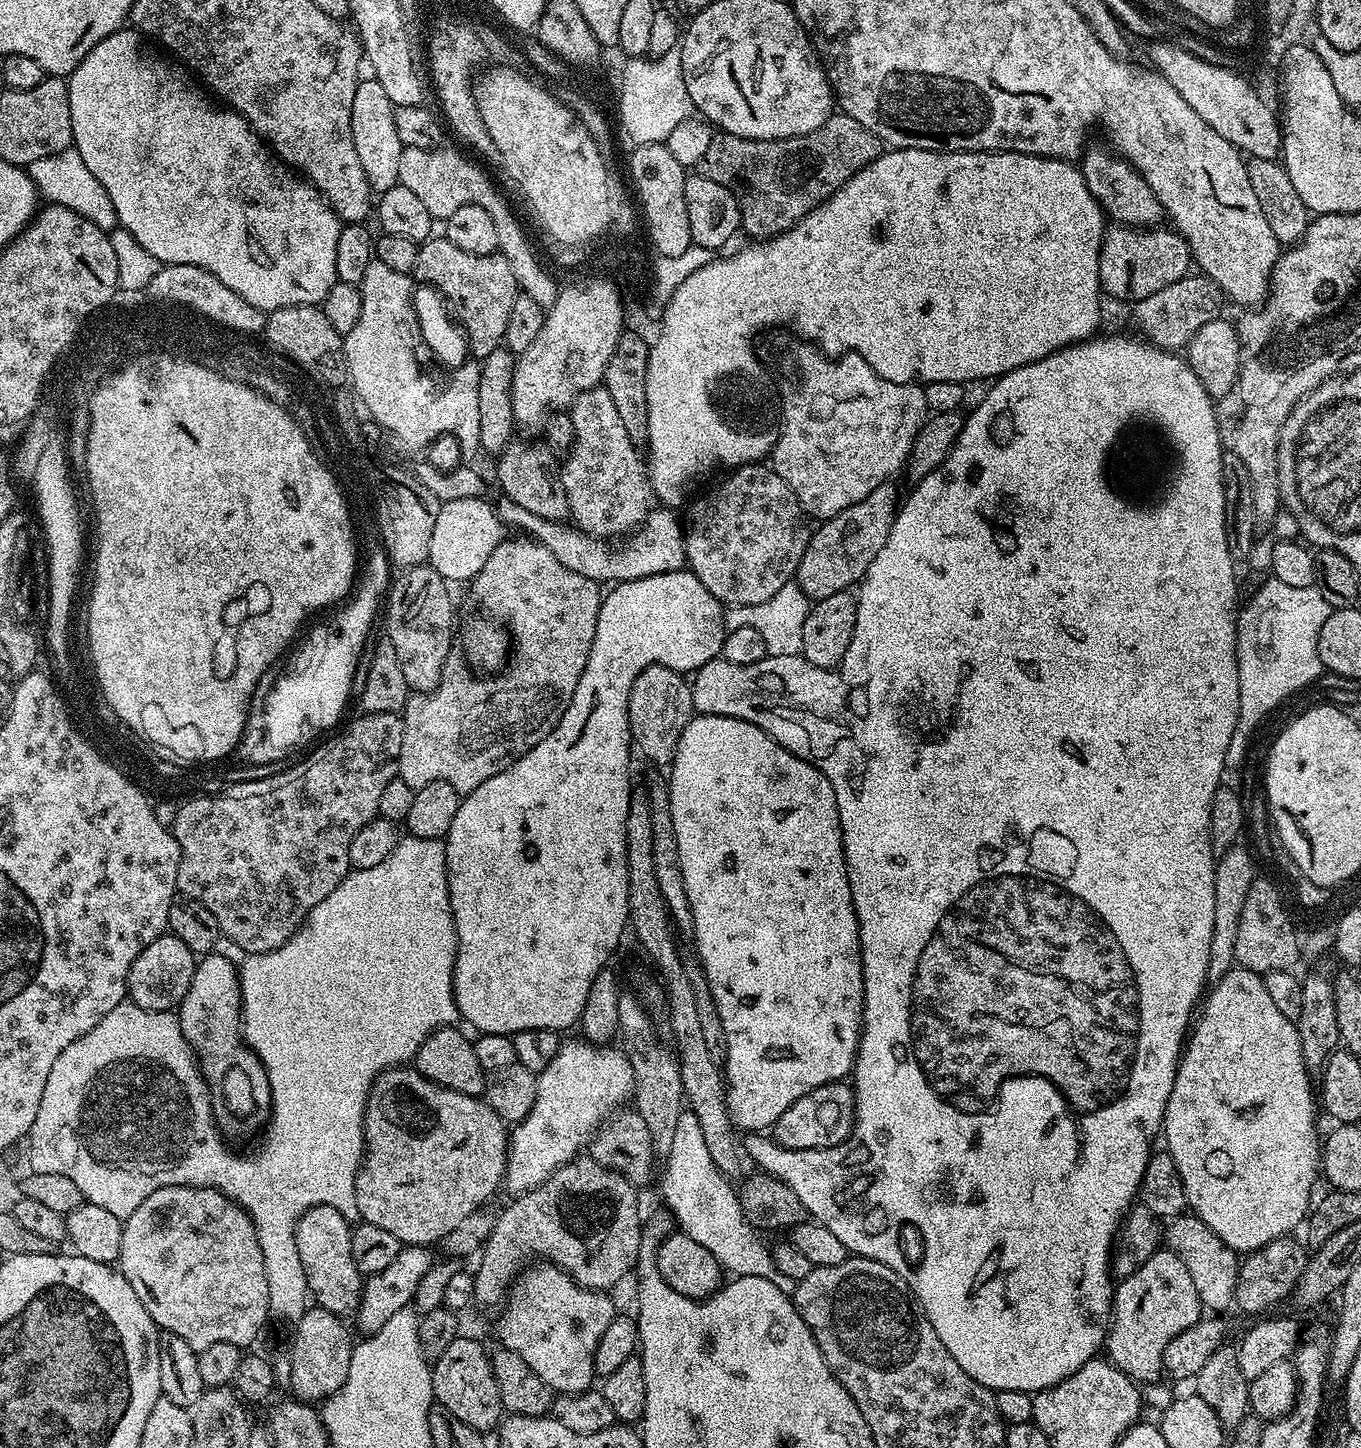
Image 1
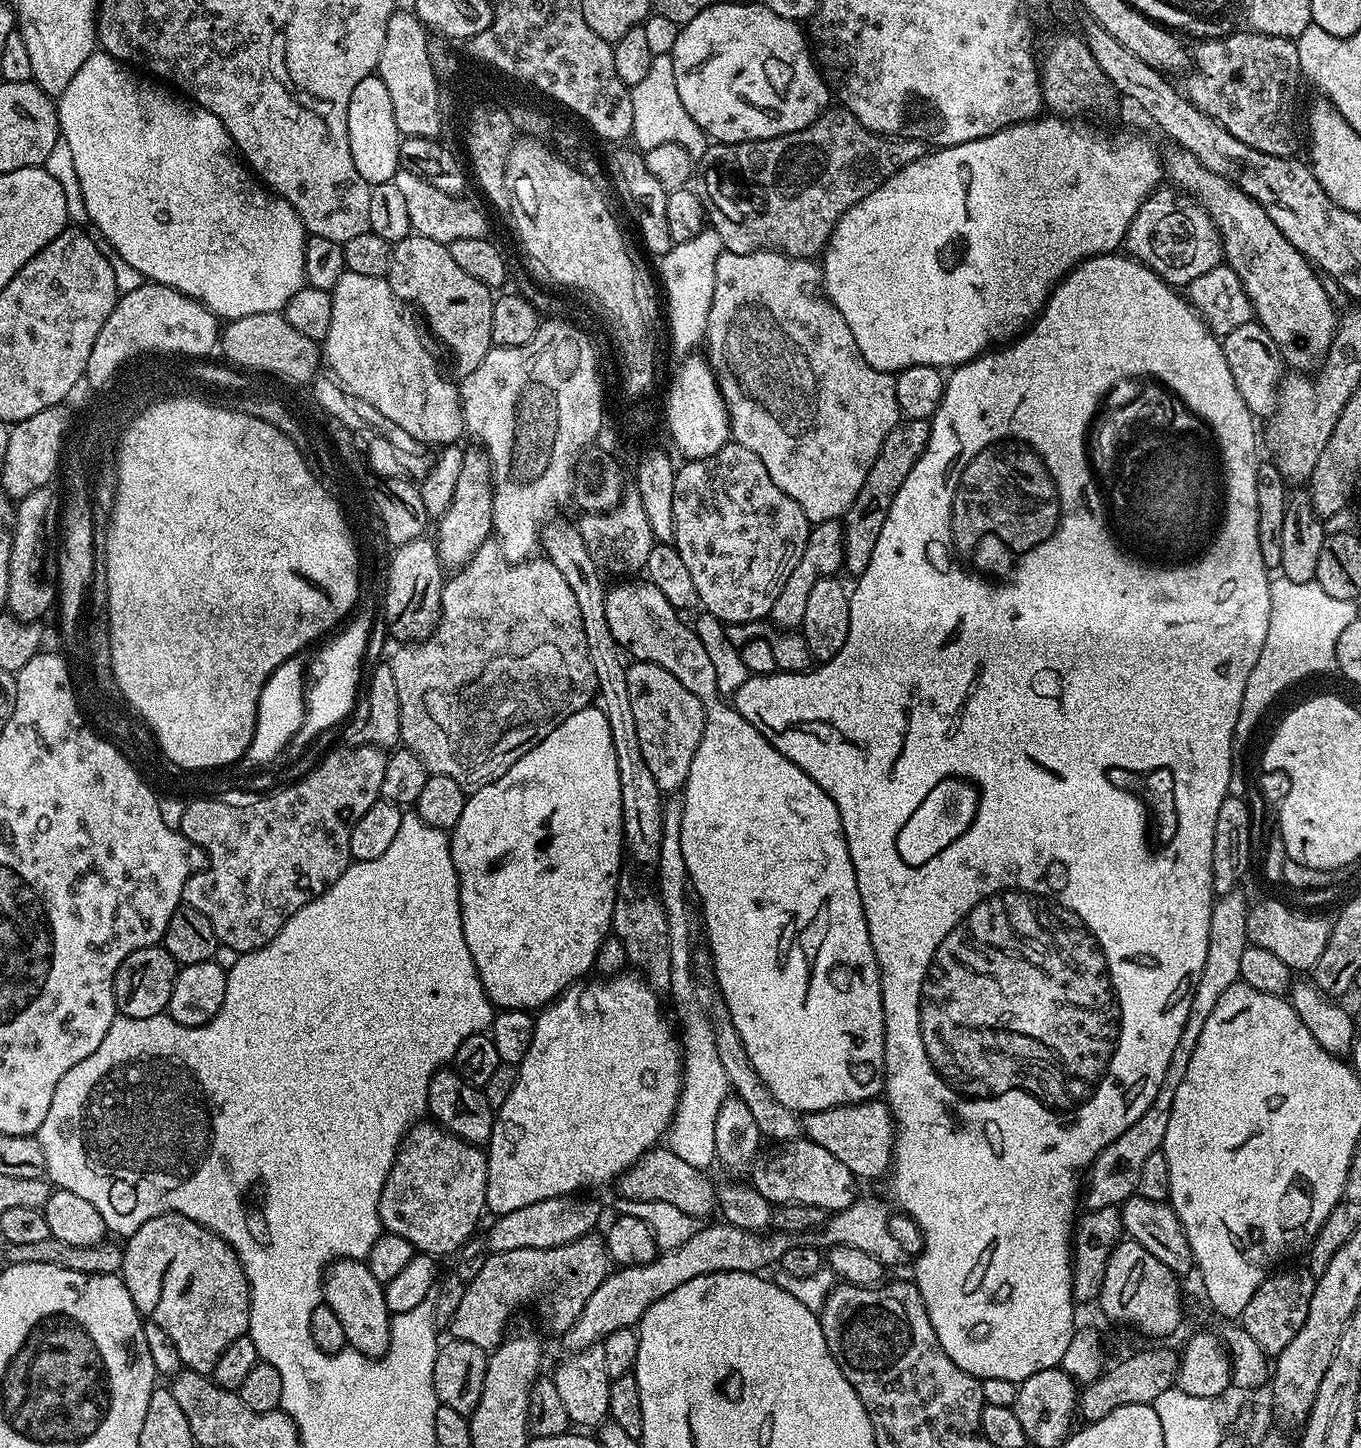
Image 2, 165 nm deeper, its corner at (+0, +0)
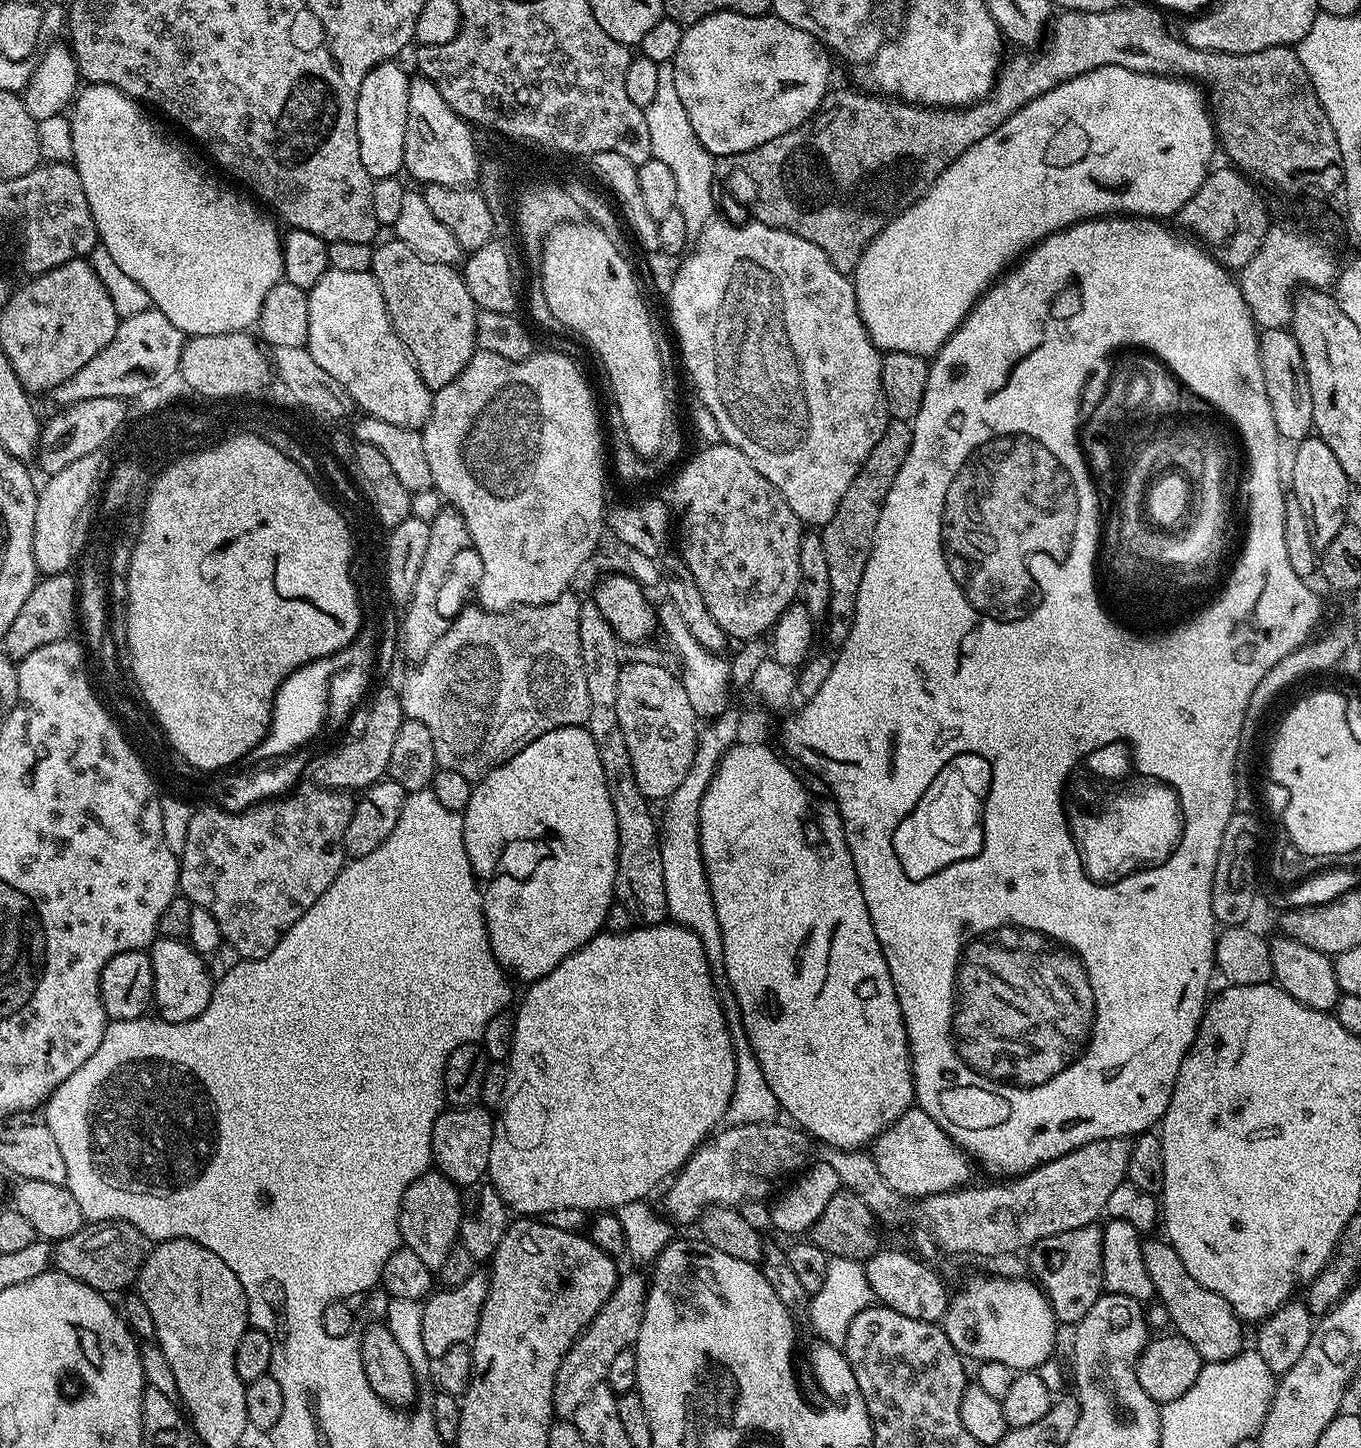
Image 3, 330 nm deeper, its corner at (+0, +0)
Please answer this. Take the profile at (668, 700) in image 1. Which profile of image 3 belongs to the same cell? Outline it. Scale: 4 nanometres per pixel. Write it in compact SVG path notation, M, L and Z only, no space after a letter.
M648 660L625 663L618 674L618 722L626 738L626 747L630 750L630 766L634 766L638 790L642 790L649 802L667 800L674 790L678 790L678 786L682 786L682 778L686 778L696 753L698 719L694 707L690 706L681 677L675 671L672 673L670 669L651 664Z

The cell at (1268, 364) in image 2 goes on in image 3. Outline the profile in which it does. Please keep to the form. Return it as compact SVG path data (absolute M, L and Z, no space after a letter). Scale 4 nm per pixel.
M1266 328L1259 333L1258 358L1262 362L1262 378L1266 382L1266 398L1270 398L1270 410L1274 412L1274 426L1278 426L1281 441L1299 442L1313 431L1314 402L1310 402L1310 382L1306 378L1306 366L1302 350L1288 328Z

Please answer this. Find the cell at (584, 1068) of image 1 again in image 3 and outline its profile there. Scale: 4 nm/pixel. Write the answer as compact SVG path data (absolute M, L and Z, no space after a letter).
M665 922L662 924L645 924L643 926L633 926L628 932L614 934L607 930L601 931L600 935L595 936L586 946L582 946L574 954L570 954L550 974L546 974L541 980L531 981L527 985L528 993L520 1000L520 1009L514 1012L516 1029L514 1030L514 1042L512 1043L512 1052L508 1055L506 1061L508 1066L508 1081L506 1082L506 1094L504 1103L498 1109L498 1115L494 1120L494 1131L492 1134L492 1145L490 1146L490 1162L488 1163L487 1179L493 1188L498 1190L498 1194L503 1198L505 1204L513 1213L519 1214L524 1218L540 1218L545 1214L543 1212L560 1212L563 1208L596 1208L595 1210L617 1210L626 1203L632 1203L635 1200L643 1201L648 1198L652 1191L663 1185L669 1178L675 1177L676 1173L684 1167L685 1162L689 1160L693 1152L709 1139L717 1131L718 1125L724 1119L728 1110L730 1098L734 1094L734 1074L736 1073L736 1051L730 1038L730 1030L726 1026L726 1018L722 1014L720 999L716 993L716 987L712 981L712 968L706 962L706 950L694 934L694 930L684 927L683 924L675 922Z

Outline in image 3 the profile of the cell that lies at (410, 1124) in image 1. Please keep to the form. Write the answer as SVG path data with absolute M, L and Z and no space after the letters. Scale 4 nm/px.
M429 1170L423 1172L414 1182L410 1182L410 1186L402 1194L402 1202L400 1203L400 1238L403 1247L414 1250L414 1254L418 1254L419 1260L426 1262L426 1266L430 1266L433 1270L439 1270L442 1262L446 1262L450 1250L457 1247L460 1235L460 1219L464 1213L462 1192L461 1196L460 1192L461 1189L454 1182L450 1182L450 1178L446 1178L441 1172Z

